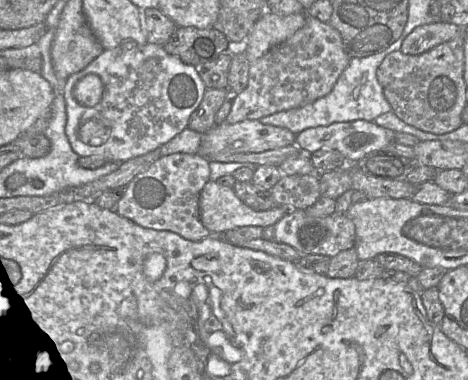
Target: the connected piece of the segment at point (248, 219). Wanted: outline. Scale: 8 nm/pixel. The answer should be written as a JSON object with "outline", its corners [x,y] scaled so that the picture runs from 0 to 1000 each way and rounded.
{"outline":[[[444,474],[425,518],[427,579],[451,618],[515,595],[556,595],[566,600],[596,582],[618,555],[600,542],[549,555],[519,534],[498,495],[472,489]]]}

